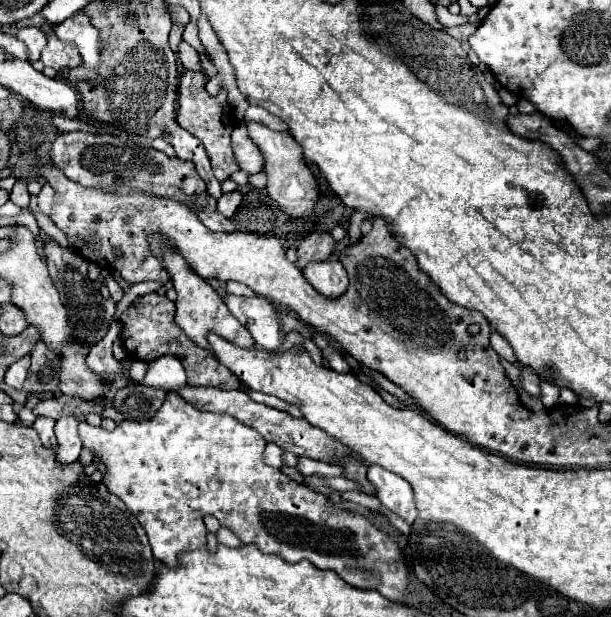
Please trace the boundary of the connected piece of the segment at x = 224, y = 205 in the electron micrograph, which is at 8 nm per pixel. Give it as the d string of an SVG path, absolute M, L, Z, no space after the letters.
M239 191L221 195L221 199L217 201L217 211L223 213L225 217L231 217L235 213L235 209L239 207L239 203L241 203L241 193Z

